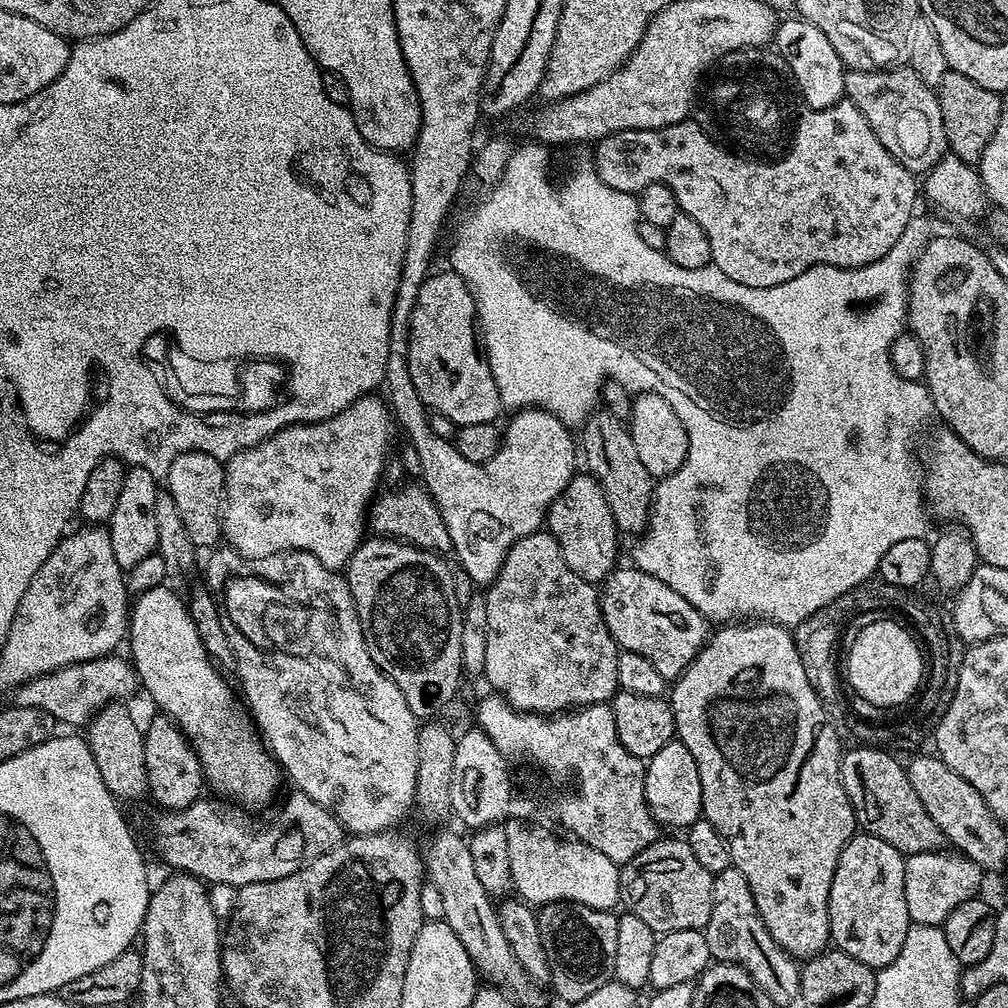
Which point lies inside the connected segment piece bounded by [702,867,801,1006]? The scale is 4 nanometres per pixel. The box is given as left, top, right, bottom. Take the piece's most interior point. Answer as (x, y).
(736, 934)

